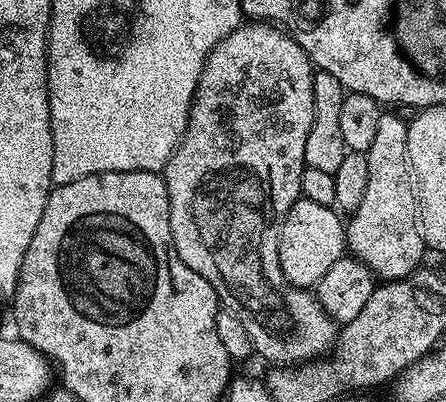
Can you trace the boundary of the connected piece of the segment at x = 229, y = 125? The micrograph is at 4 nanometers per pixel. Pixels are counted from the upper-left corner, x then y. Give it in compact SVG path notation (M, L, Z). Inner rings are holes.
M245 21L236 27L226 39L214 47L207 57L205 68L201 74L201 81L197 86L197 96L193 99L193 108L189 111L189 124L180 145L169 159L163 172L163 178L169 194L169 216L171 217L171 237L179 257L199 277L203 277L213 286L218 300L226 308L238 315L243 326L247 329L253 342L253 350L269 362L269 365L292 367L308 363L315 359L328 356L334 350L339 334L338 324L323 309L312 290L297 287L283 273L279 249L281 248L281 221L287 217L291 205L302 198L301 178L305 172L305 150L307 149L307 135L311 133L313 114L315 113L315 93L313 92L313 77L315 68L305 50L297 44L296 39L288 30L274 25L269 21Z

